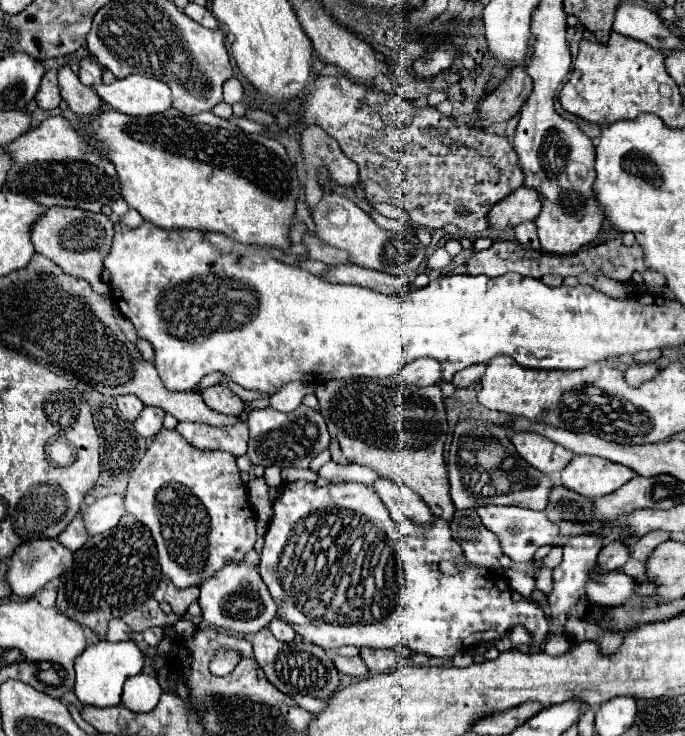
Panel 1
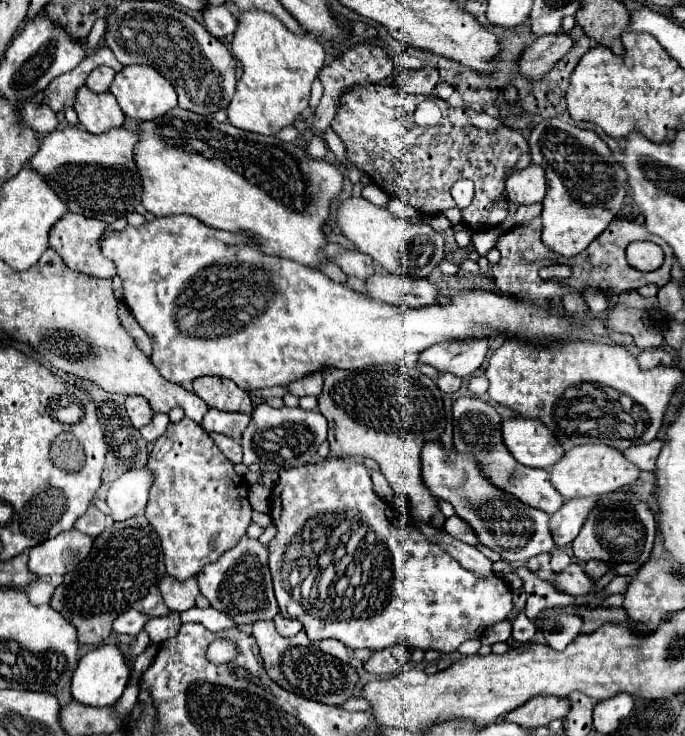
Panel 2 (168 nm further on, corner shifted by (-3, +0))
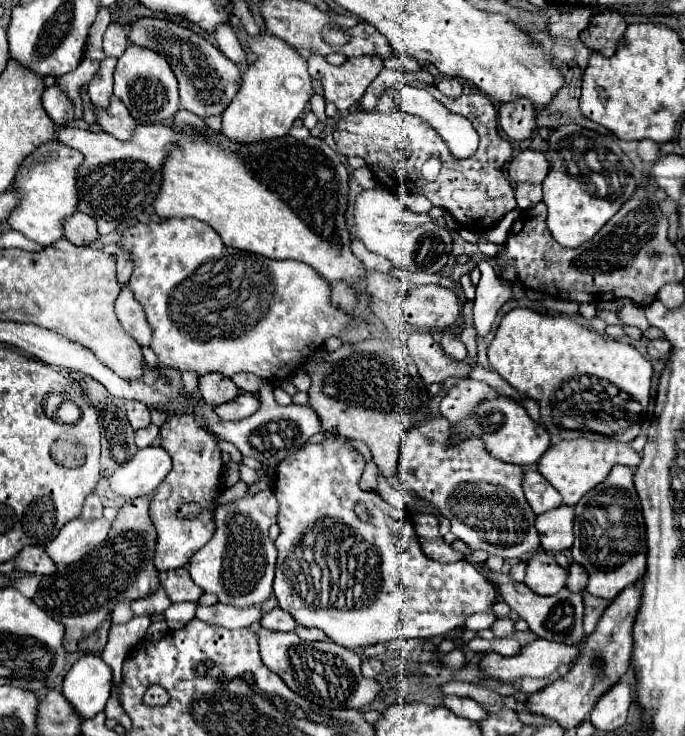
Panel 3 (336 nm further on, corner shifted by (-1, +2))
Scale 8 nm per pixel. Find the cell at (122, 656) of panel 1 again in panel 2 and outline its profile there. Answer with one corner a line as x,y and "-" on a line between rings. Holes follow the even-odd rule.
103,645
89,651
85,657
79,659
77,669
71,679
71,695
77,703
91,705
91,707
111,707
121,697
129,679
129,665
121,651
115,645

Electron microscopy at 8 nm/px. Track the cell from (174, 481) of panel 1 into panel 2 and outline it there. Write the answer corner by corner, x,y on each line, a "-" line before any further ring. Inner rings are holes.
187,417
179,423
169,423
167,431
155,441
147,465
155,473
155,483
149,491
145,517
161,539
167,573
179,581
195,577
203,569
203,565
217,561
217,557
229,547
233,547
235,541
239,541
239,537
247,531
253,513
247,499
247,481
235,473
233,463
221,453
221,449
211,441
211,437

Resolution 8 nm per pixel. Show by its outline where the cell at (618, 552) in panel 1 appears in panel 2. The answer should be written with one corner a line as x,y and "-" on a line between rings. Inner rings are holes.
587,561
585,565
585,573
595,581
595,579
601,579
605,573
609,571
607,563
601,563
601,561

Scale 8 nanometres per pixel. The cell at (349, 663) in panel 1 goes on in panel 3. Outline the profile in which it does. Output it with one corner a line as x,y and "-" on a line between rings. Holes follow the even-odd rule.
297,625
297,627
295,627
295,633
297,633
303,641
329,641
327,635
325,635
321,629
307,629
307,627

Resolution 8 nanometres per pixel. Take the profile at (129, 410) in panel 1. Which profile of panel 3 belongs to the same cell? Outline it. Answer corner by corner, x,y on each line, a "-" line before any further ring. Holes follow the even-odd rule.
125,401
125,411
127,411
127,419
133,429
143,429
151,423
151,411
145,403

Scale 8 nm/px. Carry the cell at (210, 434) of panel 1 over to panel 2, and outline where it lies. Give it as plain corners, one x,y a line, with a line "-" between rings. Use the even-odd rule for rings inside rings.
209,409
203,419
203,429
225,433
229,437
241,437
249,421
251,421
251,415
247,413
229,413
229,411

